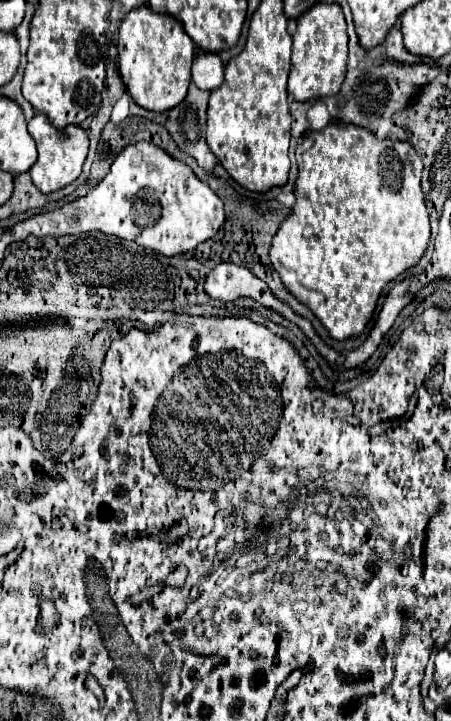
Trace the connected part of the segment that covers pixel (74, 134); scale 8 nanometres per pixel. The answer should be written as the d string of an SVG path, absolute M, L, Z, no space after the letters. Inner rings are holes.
M37 114L31 122L29 122L29 134L37 144L37 152L39 158L33 164L33 168L29 170L33 184L43 192L55 192L65 188L67 184L71 184L73 180L77 180L77 176L81 174L81 166L87 158L87 150L89 150L89 138L87 132L81 126L67 126L67 128L55 128L49 124L47 116Z

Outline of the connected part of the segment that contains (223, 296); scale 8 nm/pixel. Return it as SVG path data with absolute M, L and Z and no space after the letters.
M231 262L217 264L205 278L205 294L213 300L221 302L233 302L237 298L253 298L255 302L263 304L265 308L287 316L293 322L299 322L299 318L289 310L287 304L277 300L267 284L259 280L255 274L251 274L243 266L235 266Z

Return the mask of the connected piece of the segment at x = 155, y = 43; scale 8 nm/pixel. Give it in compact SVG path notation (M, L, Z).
M149 6L135 8L121 22L117 48L119 48L119 72L123 72L123 82L135 104L151 112L167 112L175 108L179 102L183 102L183 98L187 96L187 88L191 84L191 62L195 58L197 48L183 30L183 26L179 26L179 20L165 14L155 14L151 12Z

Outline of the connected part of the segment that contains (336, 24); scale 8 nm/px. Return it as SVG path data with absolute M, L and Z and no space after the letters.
M317 2L299 20L293 34L291 72L287 90L297 102L307 102L311 98L335 96L341 90L347 70L347 30L345 18L339 4Z

